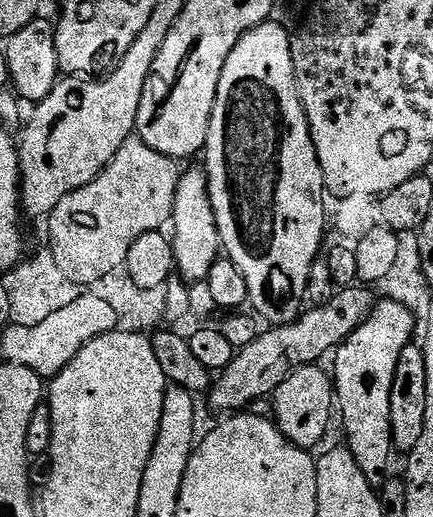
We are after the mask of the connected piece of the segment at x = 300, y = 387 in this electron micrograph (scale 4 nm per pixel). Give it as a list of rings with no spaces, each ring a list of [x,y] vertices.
[[[305,364],[293,368],[291,374],[282,382],[282,386],[278,386],[272,393],[270,403],[272,403],[273,412],[271,415],[280,432],[292,444],[296,444],[300,448],[316,450],[328,432],[332,412],[334,416],[334,405],[337,403],[337,399],[333,377],[329,373],[327,376],[316,364]]]

